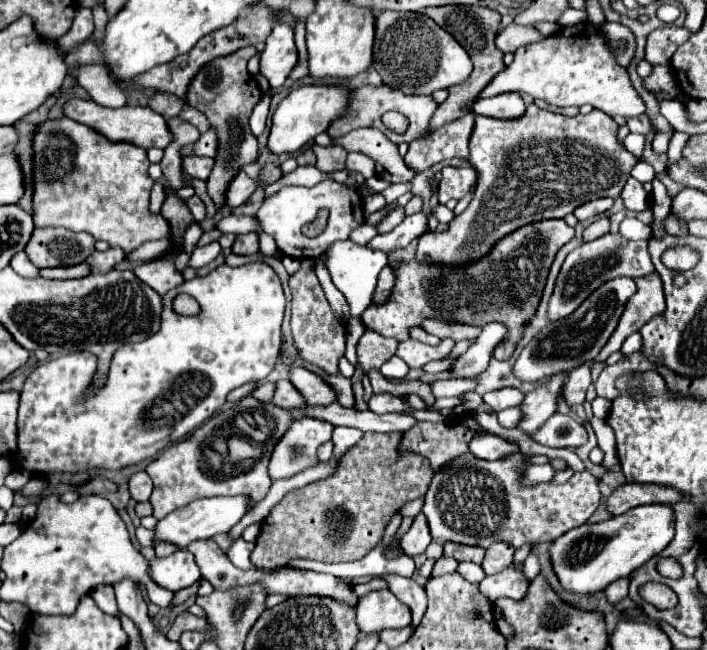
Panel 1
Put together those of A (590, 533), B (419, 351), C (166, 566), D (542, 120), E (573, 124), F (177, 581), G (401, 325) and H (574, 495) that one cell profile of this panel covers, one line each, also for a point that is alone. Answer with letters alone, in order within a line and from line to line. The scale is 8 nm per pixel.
A
B
C F
D E
G
H

